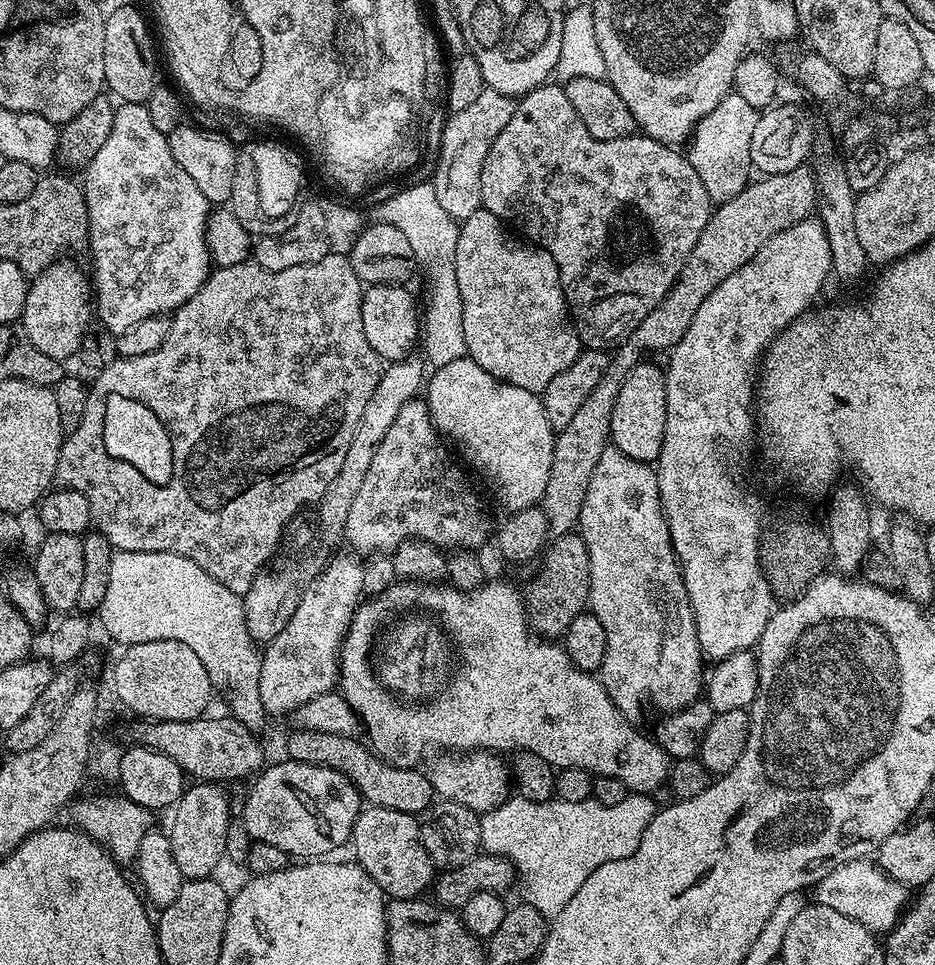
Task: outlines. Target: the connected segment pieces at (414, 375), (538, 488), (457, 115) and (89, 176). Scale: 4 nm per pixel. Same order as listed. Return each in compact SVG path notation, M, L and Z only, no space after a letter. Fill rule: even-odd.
M419 355L406 356L402 360L389 363L383 369L379 378L378 386L374 388L374 394L366 402L363 410L362 421L359 422L358 430L355 431L354 439L350 442L350 447L346 450L345 461L336 475L335 485L330 490L330 501L332 500L332 519L321 519L317 531L320 532L320 552L324 552L324 561L331 559L336 550L336 543L344 540L344 528L346 517L350 512L350 505L354 502L354 497L358 494L358 489L362 486L362 481L366 478L366 473L370 470L371 459L374 458L374 451L381 444L386 436L386 431L390 430L391 423L397 418L399 410L406 402L415 399L419 395L419 388L424 384L426 376L426 364Z
M467 358L435 369L427 377L427 390L434 426L453 445L464 447L463 459L472 463L473 473L481 472L488 479L502 507L514 513L543 501L550 462L556 457L556 437L537 393L510 386Z
M485 87L482 94L478 94L478 99L466 110L458 110L451 113L444 124L444 133L440 136L440 157L436 160L436 173L430 177L430 183L434 194L438 194L438 203L458 222L470 218L474 210L482 207L480 199L482 198L482 166L486 162L486 154L490 154L490 146L494 146L494 138L502 134L502 126L510 122L510 114L514 114L516 109L516 100L506 94L500 94L498 90Z
M121 103L117 107L106 142L102 142L82 176L88 207L86 248L92 251L90 280L94 285L95 319L100 319L107 331L119 334L146 318L168 316L194 298L214 264L207 246L210 205L186 170L174 162L166 133L155 128L145 105Z

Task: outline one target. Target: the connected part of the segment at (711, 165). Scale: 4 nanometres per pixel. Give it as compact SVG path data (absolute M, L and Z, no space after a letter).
M731 92L696 125L692 135L692 152L689 151L688 156L713 205L719 206L737 197L751 183L754 167L750 142L760 116L759 109L750 106L750 102L741 95Z

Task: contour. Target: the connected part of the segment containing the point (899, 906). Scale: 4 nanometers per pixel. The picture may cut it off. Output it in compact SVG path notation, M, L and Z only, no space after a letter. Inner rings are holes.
M871 859L851 860L826 874L814 886L815 903L830 906L830 910L838 910L838 914L846 914L846 918L854 918L854 922L862 922L871 932L887 934L900 921L905 908L910 904L910 892L903 884L890 878Z

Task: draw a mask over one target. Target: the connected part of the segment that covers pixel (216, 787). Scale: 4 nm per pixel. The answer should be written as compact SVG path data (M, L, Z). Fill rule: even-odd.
M216 782L193 783L185 787L179 802L174 805L168 837L174 850L174 862L178 862L178 870L182 870L185 880L209 879L220 860L225 859L226 830L234 823L234 816L228 796L220 788L223 787Z

